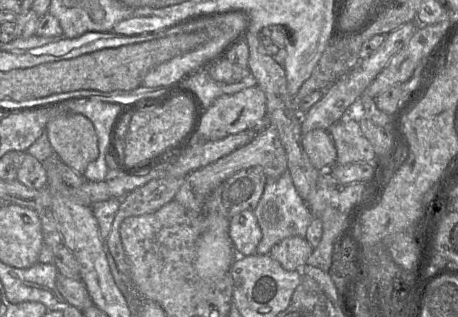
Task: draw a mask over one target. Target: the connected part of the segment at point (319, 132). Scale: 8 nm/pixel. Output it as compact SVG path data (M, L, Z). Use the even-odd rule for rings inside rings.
M314 129L302 136L302 147L311 164L319 171L330 170L336 165L337 150L325 129Z

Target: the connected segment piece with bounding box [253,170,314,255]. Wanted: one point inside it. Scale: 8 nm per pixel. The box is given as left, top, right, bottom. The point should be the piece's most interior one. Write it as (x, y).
(281, 213)

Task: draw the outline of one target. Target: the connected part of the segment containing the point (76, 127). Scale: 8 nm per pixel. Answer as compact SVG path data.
M60 114L45 126L56 156L79 174L98 157L98 138L92 122L82 114Z

